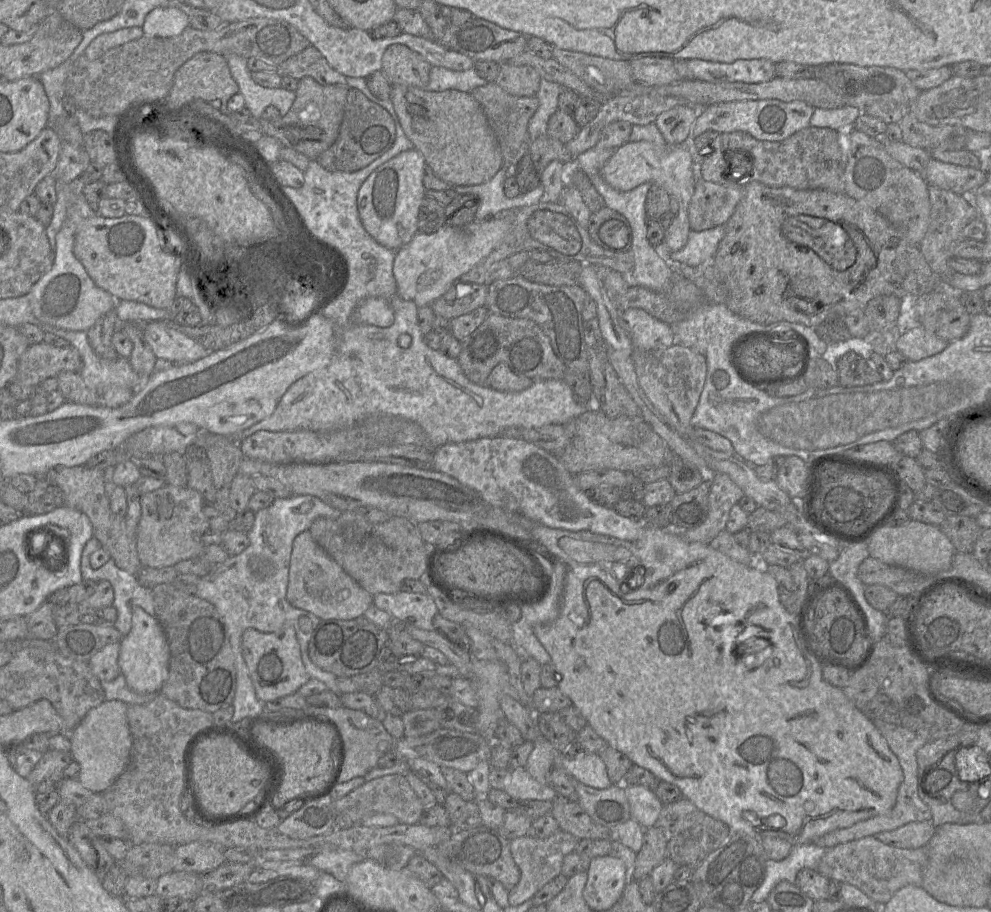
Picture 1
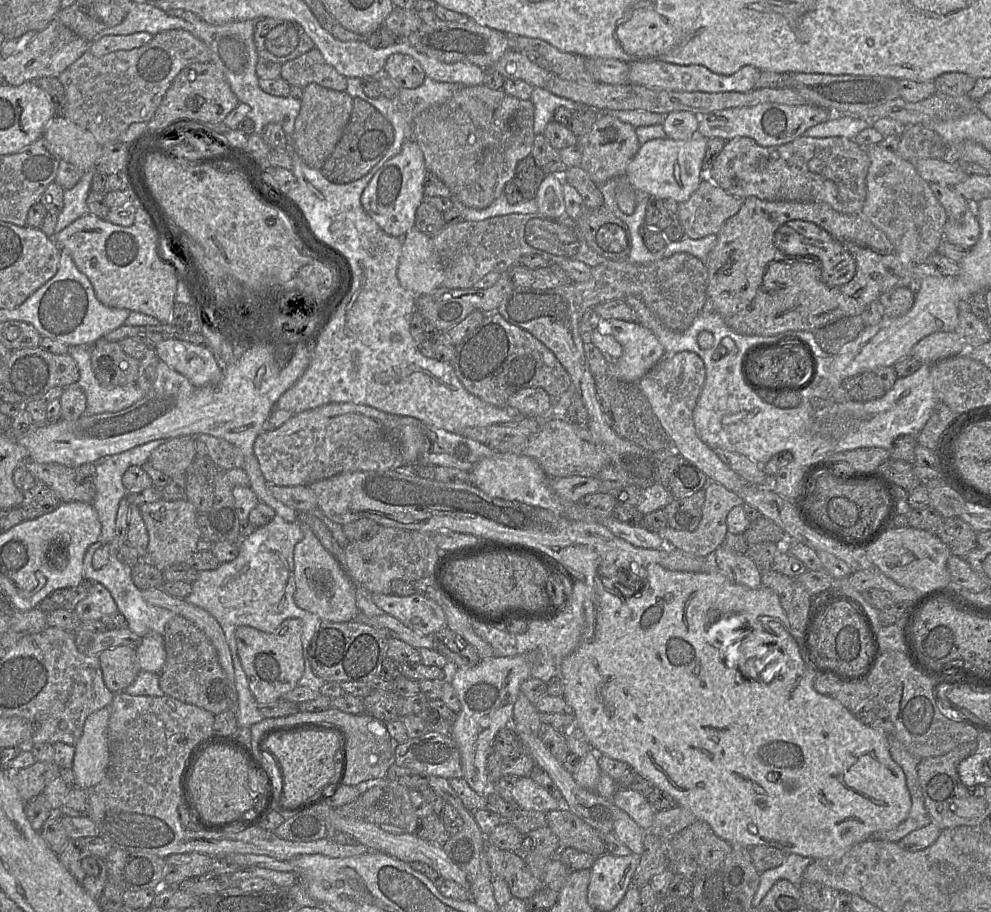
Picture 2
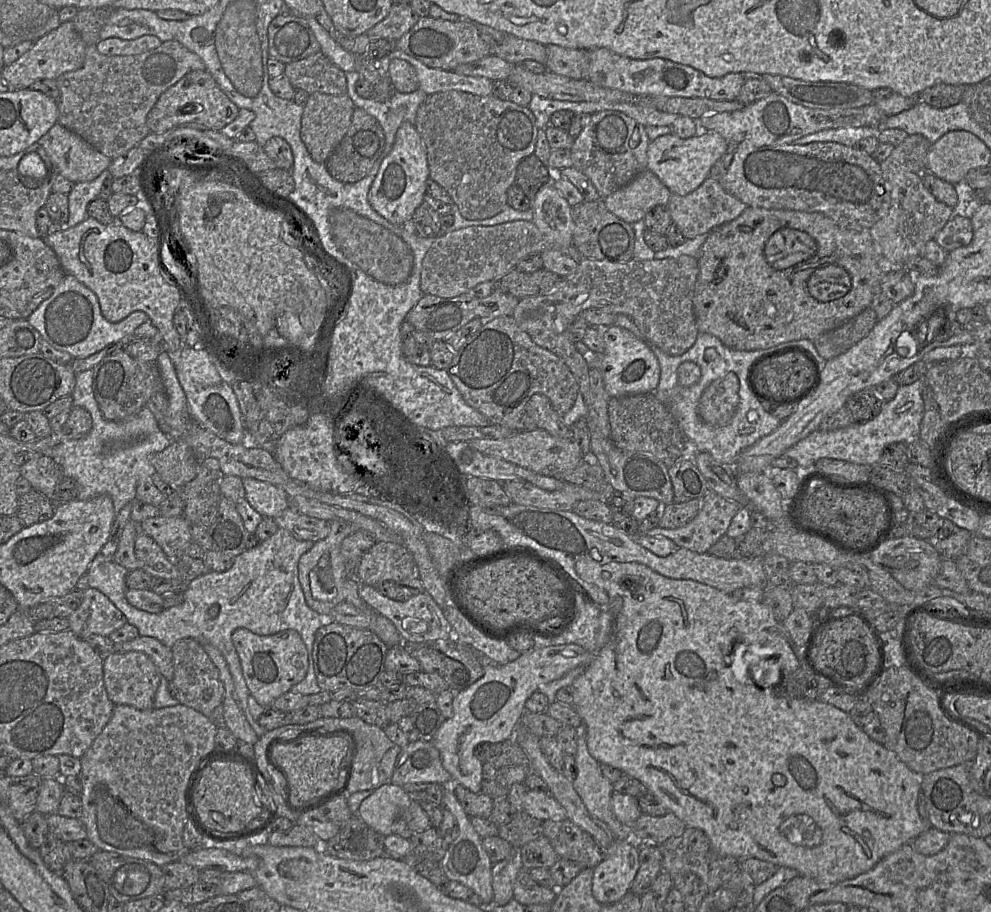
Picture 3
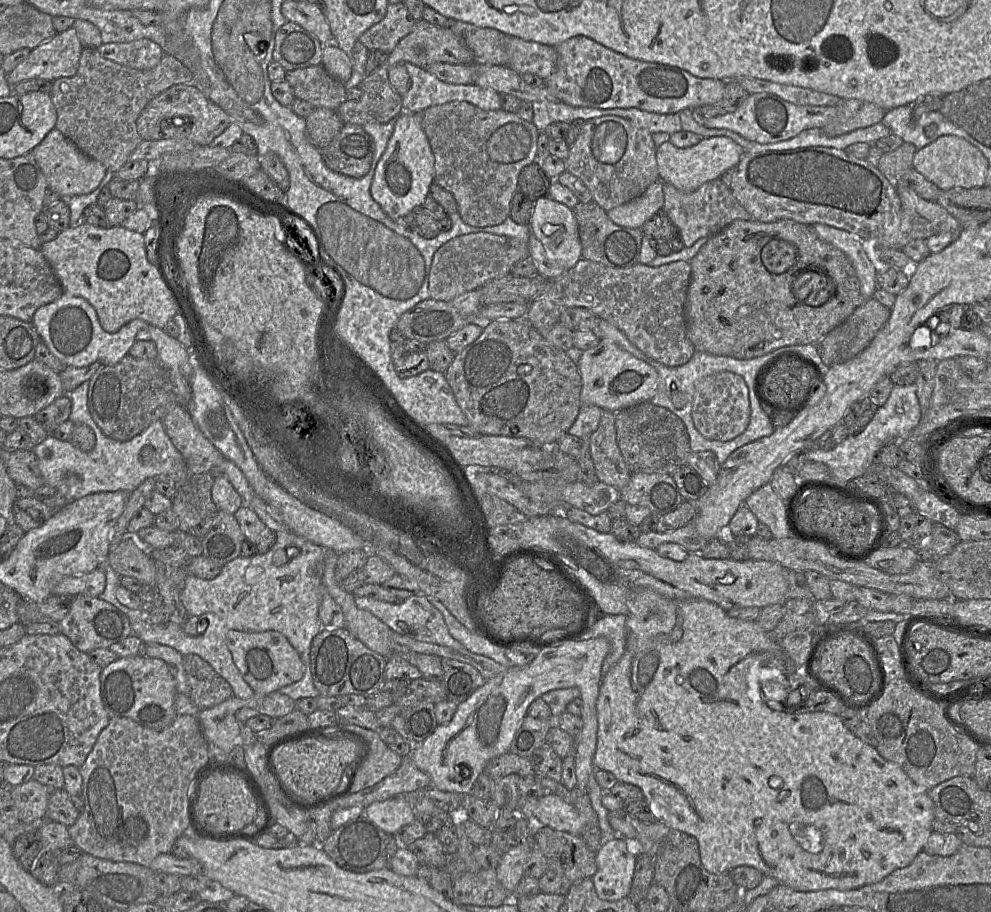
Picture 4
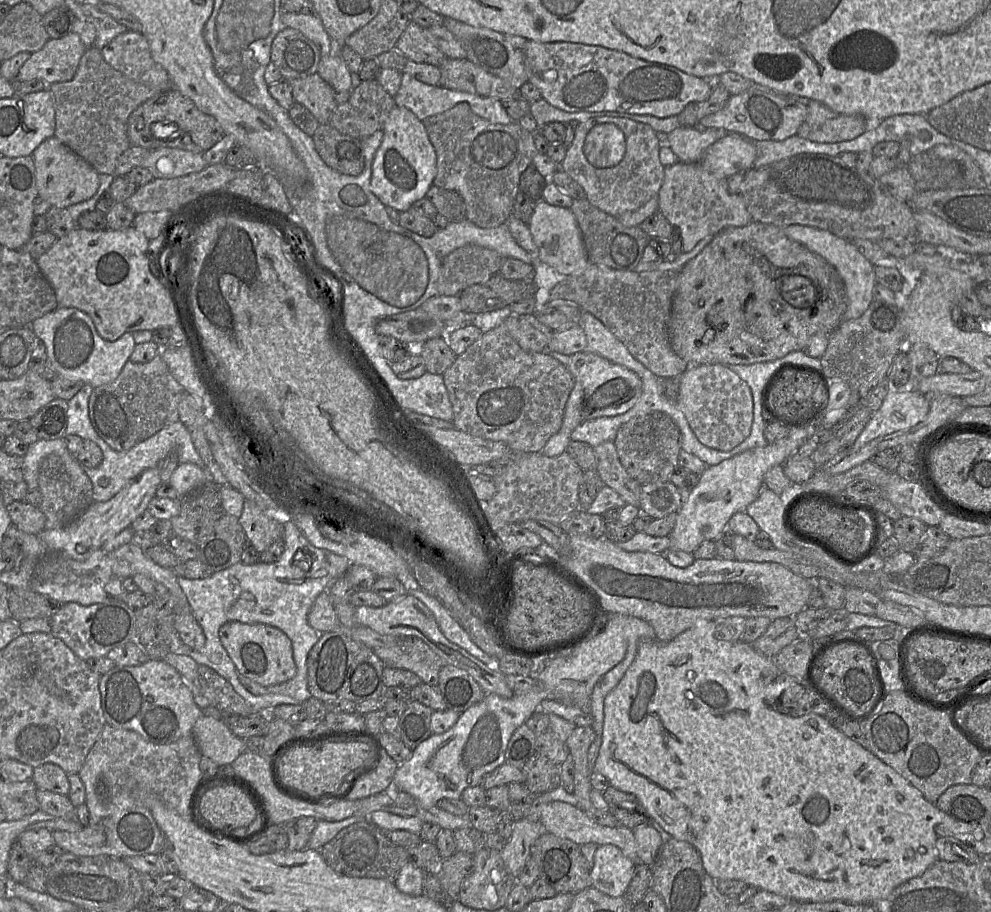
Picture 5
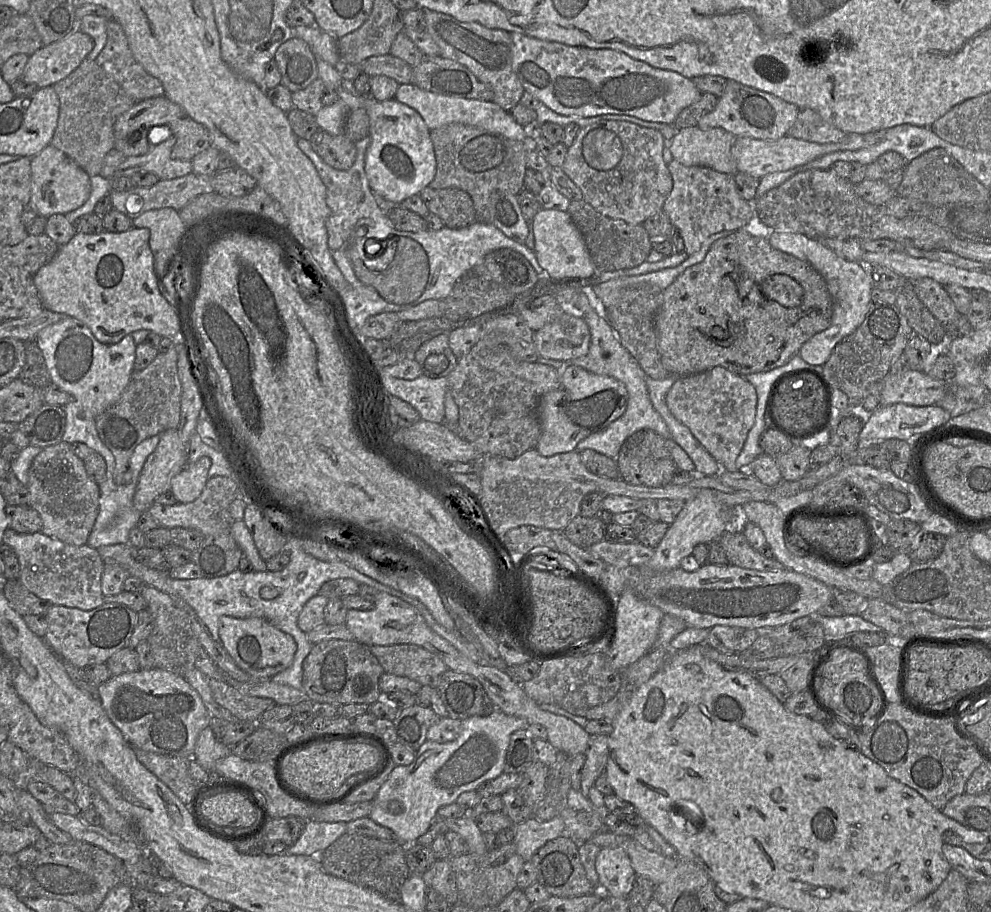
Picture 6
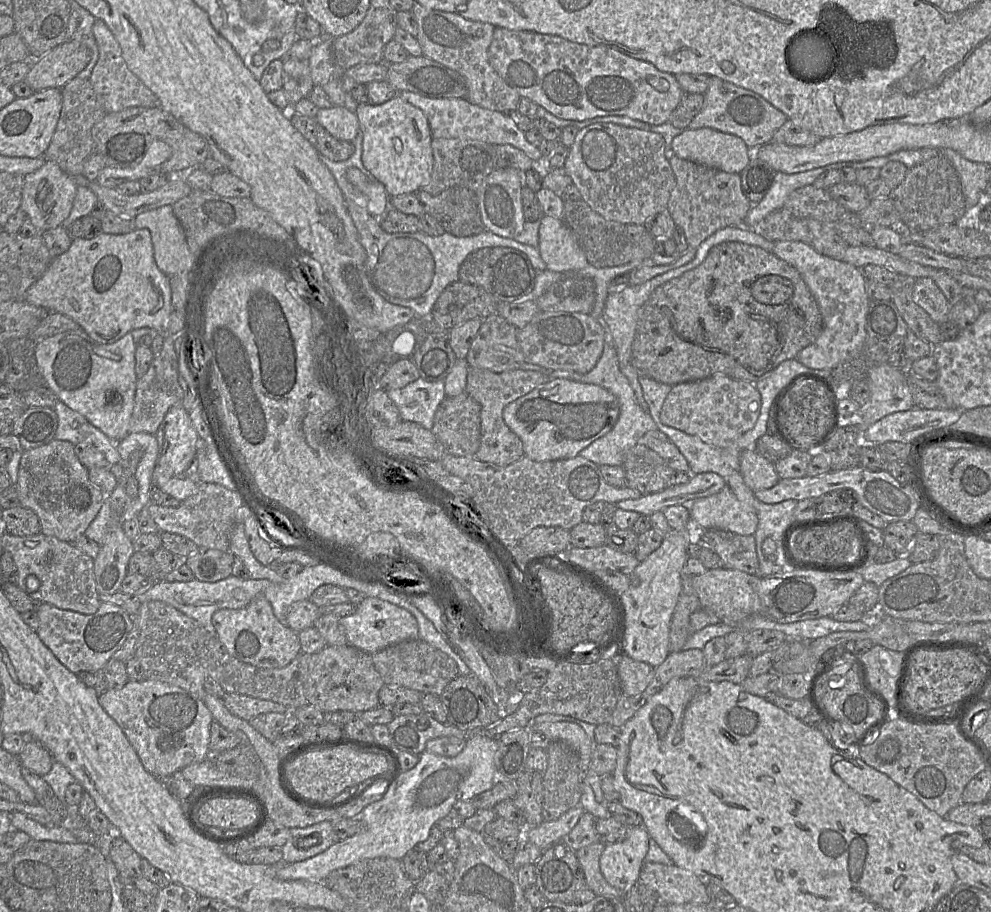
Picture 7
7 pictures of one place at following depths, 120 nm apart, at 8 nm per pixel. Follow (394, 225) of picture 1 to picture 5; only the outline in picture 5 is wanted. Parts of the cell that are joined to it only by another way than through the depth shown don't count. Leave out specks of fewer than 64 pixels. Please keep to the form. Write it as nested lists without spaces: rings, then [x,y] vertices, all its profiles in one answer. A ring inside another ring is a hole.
[[[395,106],[383,126],[384,136],[372,163],[370,190],[385,205],[398,212],[408,210],[412,204],[426,196],[437,174],[436,152],[426,128],[417,116],[405,107]]]

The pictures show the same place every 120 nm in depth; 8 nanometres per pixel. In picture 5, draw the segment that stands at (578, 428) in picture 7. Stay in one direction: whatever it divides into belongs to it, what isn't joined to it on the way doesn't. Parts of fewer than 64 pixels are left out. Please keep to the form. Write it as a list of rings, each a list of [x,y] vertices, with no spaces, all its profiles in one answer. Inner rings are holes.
[[[592,352],[571,355],[567,368],[574,379],[574,387],[566,402],[560,430],[549,438],[541,451],[547,457],[566,452],[571,433],[578,425],[599,417],[624,414],[635,405],[641,394],[641,381],[634,372]]]

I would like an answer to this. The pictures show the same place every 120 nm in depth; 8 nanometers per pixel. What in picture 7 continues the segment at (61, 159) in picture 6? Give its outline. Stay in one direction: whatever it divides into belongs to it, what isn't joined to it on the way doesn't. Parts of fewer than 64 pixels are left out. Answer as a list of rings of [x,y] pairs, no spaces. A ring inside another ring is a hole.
[[[46,161],[37,171],[25,176],[21,208],[31,219],[39,235],[62,225],[70,215],[77,192],[77,184],[53,161]]]

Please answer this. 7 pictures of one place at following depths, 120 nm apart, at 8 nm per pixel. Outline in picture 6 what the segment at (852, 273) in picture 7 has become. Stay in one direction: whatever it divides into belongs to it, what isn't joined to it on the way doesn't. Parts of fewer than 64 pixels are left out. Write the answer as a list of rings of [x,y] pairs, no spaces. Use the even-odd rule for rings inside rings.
[[[772,231],[770,245],[790,254],[812,266],[824,278],[832,299],[831,325],[803,344],[799,356],[810,365],[821,365],[830,357],[834,347],[846,336],[852,334],[864,321],[871,304],[873,282],[868,267],[860,261],[851,261],[838,256],[821,240],[800,233]]]

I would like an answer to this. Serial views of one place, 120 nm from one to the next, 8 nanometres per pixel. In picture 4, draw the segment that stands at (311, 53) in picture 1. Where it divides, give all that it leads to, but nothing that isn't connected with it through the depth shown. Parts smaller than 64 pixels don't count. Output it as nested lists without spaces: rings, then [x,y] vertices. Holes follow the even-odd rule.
[[[321,64],[288,71],[285,80],[290,84],[295,98],[305,100],[314,107],[336,110],[347,100],[344,84],[329,75]]]

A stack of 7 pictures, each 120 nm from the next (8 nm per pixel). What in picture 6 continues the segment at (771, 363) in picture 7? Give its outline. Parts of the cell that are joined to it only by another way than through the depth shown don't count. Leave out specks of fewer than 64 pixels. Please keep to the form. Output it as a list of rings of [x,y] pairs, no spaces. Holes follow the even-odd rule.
[[[737,230],[715,241],[705,258],[688,267],[663,292],[661,305],[655,317],[655,334],[658,351],[663,367],[670,376],[687,376],[701,373],[714,367],[723,367],[740,376],[766,372],[786,364],[792,357],[799,355],[803,344],[815,334],[831,325],[832,299],[822,275],[808,263],[773,248],[767,239],[750,235],[745,230]]]

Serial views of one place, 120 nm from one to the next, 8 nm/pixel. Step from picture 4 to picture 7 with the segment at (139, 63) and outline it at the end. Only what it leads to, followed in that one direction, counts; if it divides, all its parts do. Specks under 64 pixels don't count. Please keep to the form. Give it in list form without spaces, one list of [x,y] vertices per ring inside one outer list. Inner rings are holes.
[[[96,19],[92,31],[99,56],[89,77],[89,81],[106,114],[120,112],[132,107],[160,107],[160,101],[157,96],[128,69],[122,56],[121,47],[108,26],[102,20]]]

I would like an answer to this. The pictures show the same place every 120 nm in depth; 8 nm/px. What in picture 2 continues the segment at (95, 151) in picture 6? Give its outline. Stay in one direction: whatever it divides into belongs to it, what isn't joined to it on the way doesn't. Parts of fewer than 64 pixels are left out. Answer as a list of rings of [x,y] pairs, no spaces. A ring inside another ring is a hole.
[[[182,29],[160,32],[147,44],[132,50],[119,50],[101,57],[87,51],[57,77],[65,91],[63,116],[91,132],[101,146],[109,142],[119,142],[118,137],[131,124],[149,122],[153,118],[166,91],[181,70],[194,63],[209,61],[211,59],[207,45]]]

